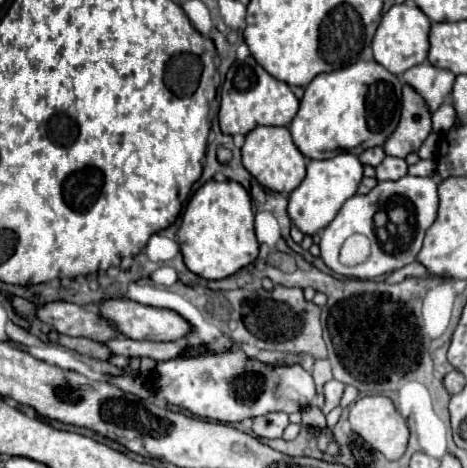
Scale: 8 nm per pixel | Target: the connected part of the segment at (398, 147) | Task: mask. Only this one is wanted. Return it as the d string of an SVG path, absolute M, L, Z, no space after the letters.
M403 85L401 119L397 129L383 143L385 153L393 157L407 157L409 153L417 153L417 149L421 147L429 133L431 133L429 105L411 85Z

